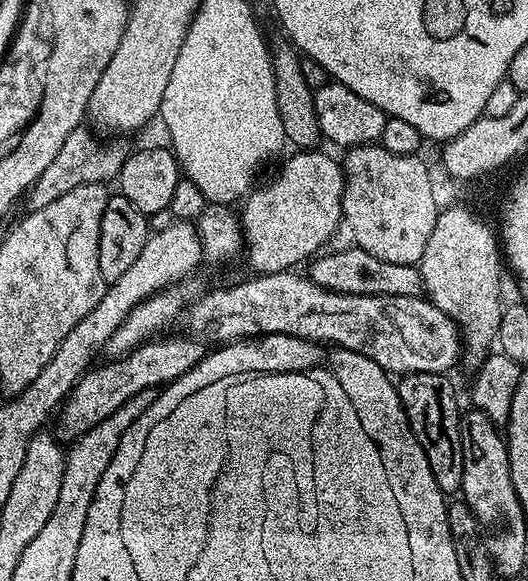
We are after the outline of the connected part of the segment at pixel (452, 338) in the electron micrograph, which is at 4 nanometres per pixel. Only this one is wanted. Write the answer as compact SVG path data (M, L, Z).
M293 270L277 271L267 275L255 274L254 279L210 291L199 303L191 302L176 320L181 334L201 339L207 345L225 345L263 335L291 335L297 339L309 339L314 343L342 347L355 351L380 365L394 377L412 373L449 372L449 367L463 354L462 340L457 325L436 305L425 297L388 297L387 295L353 295L336 293L316 285L305 274L294 275Z

